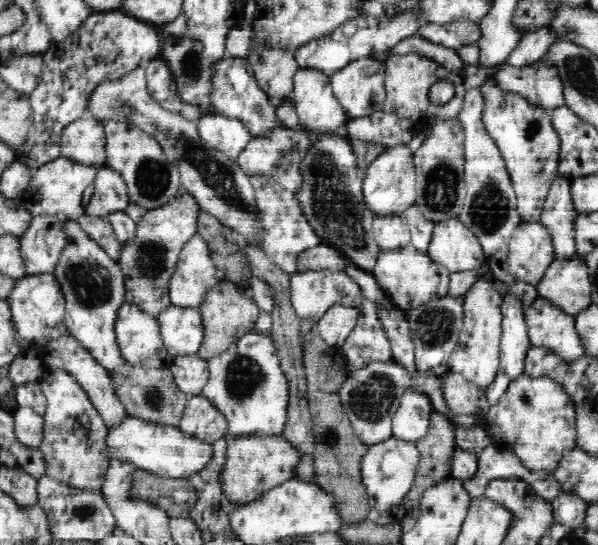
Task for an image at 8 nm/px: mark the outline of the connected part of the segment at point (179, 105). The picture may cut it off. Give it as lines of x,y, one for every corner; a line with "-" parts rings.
161,58
149,62
145,67
146,91
152,99
166,111
180,114
184,119
198,122
202,111
192,103
182,103
178,95
174,94
174,80
168,66

